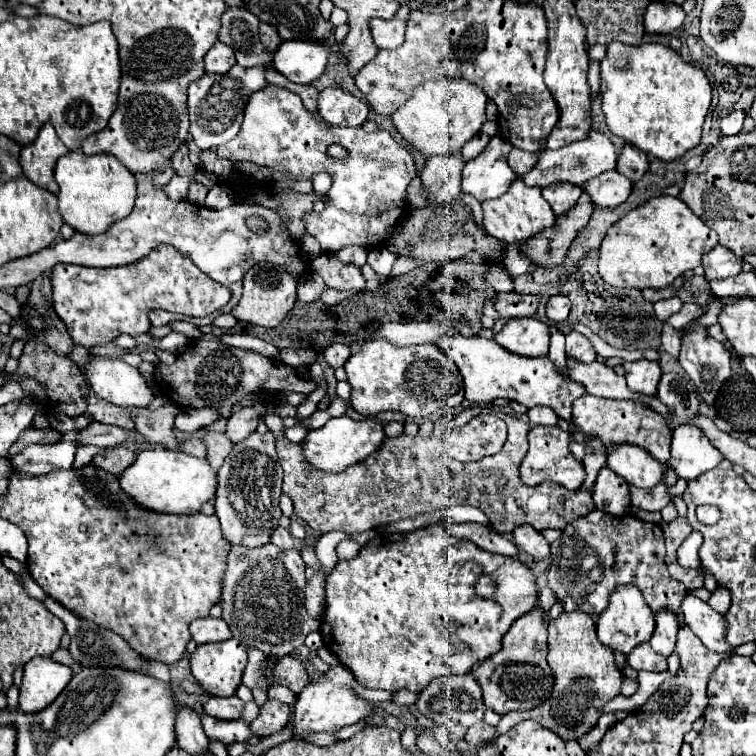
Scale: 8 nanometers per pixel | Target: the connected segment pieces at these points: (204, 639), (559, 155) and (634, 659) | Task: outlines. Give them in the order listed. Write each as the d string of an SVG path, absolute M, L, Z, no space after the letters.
M203 617L191 623L191 637L203 645L203 643L217 643L217 641L227 641L231 639L229 627L223 623L223 619L213 619L213 617Z
M591 131L587 139L581 141L573 141L561 149L545 149L543 153L539 153L539 159L535 163L535 167L525 173L521 179L529 185L529 187L547 187L553 183L571 183L571 185L581 185L601 173L607 171L615 171L617 165L617 153L613 143L607 139L607 135Z
M643 643L641 647L635 647L627 655L627 665L635 671L667 671L667 659L663 655L657 655L649 643Z

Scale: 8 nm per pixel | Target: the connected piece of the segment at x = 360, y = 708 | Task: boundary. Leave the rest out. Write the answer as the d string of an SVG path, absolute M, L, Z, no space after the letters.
M339 665L339 667L331 667L331 671L327 671L323 679L315 679L311 685L307 685L299 693L297 703L295 703L293 737L305 739L309 733L319 733L319 731L333 733L341 727L353 725L359 719L369 717L373 703L355 697L351 691L351 681L353 681L353 675L343 665Z

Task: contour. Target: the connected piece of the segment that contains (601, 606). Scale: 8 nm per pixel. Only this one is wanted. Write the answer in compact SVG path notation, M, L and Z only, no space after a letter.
M593 509L589 515L585 515L585 517L581 517L581 519L573 519L565 529L563 529L563 533L561 533L561 537L557 539L557 541L553 541L551 543L551 567L549 567L549 587L553 589L553 593L555 593L555 597L557 597L557 601L561 601L561 605L563 605L563 611L583 611L583 613L589 613L589 615L599 615L599 613L603 613L605 611L605 601L615 593L615 589L619 587L619 585L635 585L641 593L643 593L643 597L645 597L645 603L651 607L651 611L653 613L659 613L659 611L671 611L671 613L679 613L681 611L681 603L683 603L683 599L685 599L685 593L687 593L687 589L685 587L681 587L681 583L677 583L671 575L669 575L669 571L667 571L667 567L665 567L665 545L663 545L663 529L659 527L659 525L655 525L655 523L647 523L647 521L643 521L643 519L639 519L637 515L623 515L623 517L615 517L615 515L605 515L603 511L599 511L599 509Z

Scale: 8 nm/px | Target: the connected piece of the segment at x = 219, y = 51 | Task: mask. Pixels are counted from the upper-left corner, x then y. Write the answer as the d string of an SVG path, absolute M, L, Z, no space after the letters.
M215 43L211 51L205 55L205 73L213 75L225 75L235 65L233 49L225 43Z

